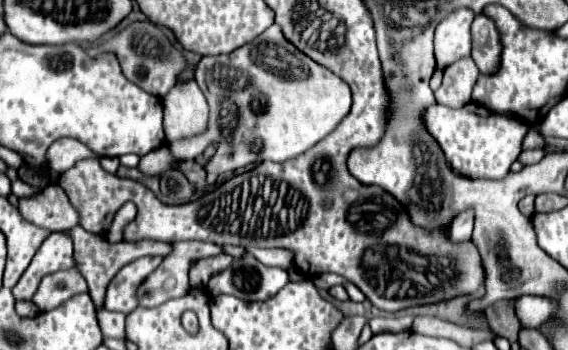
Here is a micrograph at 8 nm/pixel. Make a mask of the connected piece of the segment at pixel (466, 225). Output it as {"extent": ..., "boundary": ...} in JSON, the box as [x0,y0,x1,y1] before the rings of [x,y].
{"extent":[449,211,473,243],"boundary":[[[465,211],[451,223],[449,237],[453,243],[463,243],[463,241],[471,241],[471,233],[473,233],[473,213]]]}

